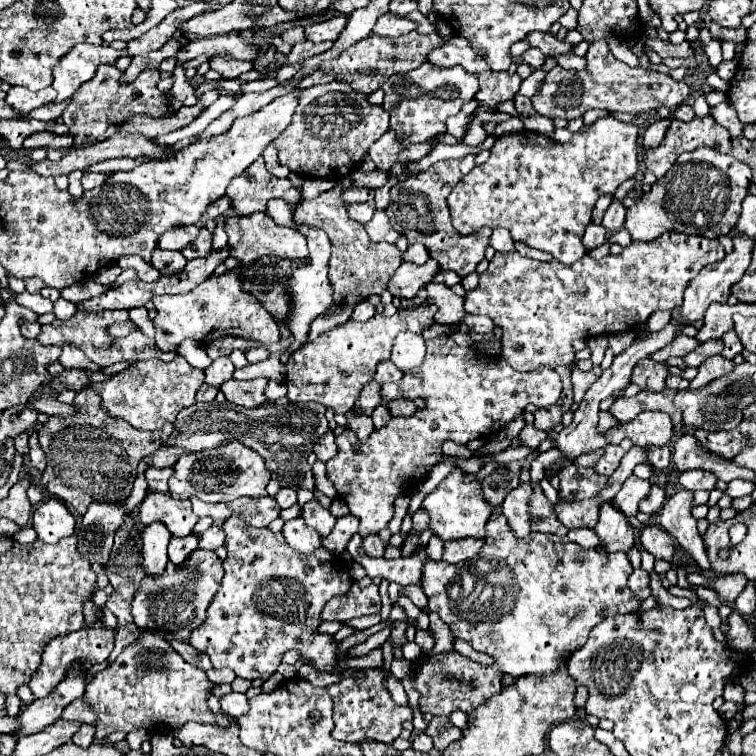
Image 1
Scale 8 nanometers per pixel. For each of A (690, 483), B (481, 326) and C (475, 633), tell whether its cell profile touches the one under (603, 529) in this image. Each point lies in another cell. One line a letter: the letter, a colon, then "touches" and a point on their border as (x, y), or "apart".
A: apart
B: apart
C: touches (614, 551)

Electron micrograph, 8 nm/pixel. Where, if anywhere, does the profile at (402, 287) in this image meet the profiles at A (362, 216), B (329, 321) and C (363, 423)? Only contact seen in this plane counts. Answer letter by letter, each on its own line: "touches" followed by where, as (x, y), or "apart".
A: apart
B: apart
C: apart

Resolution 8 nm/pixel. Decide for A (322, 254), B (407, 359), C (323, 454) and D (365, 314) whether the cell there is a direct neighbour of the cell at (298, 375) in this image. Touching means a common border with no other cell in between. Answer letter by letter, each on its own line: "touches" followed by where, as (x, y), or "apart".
A: touches (295, 350)
B: touches (395, 338)
C: apart
D: touches (364, 321)

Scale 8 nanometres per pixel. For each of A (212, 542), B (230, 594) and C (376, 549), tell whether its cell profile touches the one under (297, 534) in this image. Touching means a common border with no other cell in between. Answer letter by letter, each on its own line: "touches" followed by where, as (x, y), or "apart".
A: apart
B: touches (296, 549)
C: apart

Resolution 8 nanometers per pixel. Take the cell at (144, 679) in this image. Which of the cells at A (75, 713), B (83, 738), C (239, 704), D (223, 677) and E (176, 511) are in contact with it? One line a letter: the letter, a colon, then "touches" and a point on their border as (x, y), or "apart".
A: touches (91, 709)
B: touches (94, 733)
C: touches (228, 715)
D: touches (209, 678)
E: apart

